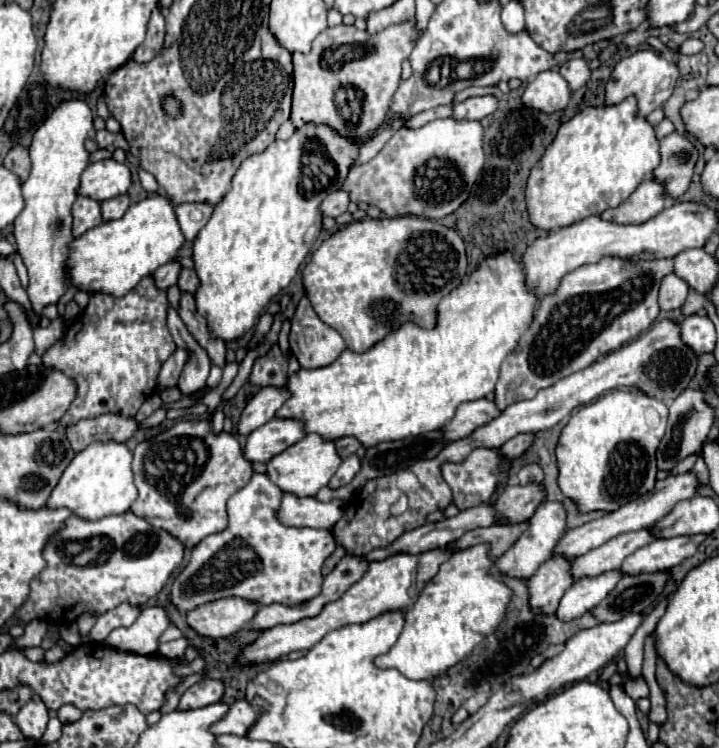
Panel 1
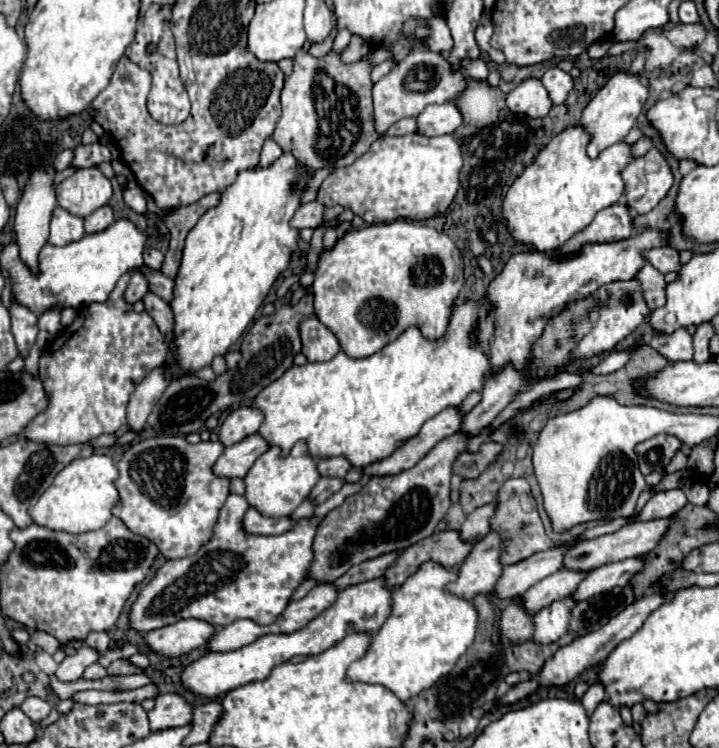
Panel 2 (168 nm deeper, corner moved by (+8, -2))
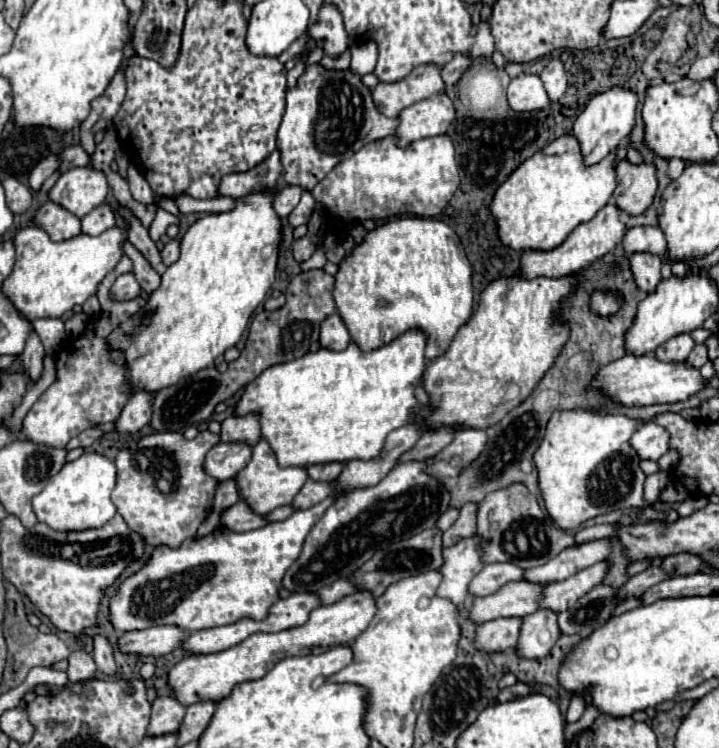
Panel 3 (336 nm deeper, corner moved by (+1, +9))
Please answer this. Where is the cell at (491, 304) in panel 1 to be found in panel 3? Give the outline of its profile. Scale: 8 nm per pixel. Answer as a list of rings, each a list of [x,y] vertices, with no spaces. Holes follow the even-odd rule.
[[[411,328],[405,334],[397,336],[393,342],[371,352],[363,352],[355,342],[351,342],[341,352],[327,348],[307,352],[299,360],[267,368],[263,376],[247,384],[245,394],[235,406],[235,414],[261,414],[261,436],[271,444],[275,456],[279,454],[279,464],[311,466],[331,460],[371,460],[383,452],[385,440],[391,430],[411,422],[411,410],[415,418],[421,414],[419,400],[415,398],[415,388],[423,384],[423,374],[429,364],[425,358],[425,348],[427,334],[419,328]]]

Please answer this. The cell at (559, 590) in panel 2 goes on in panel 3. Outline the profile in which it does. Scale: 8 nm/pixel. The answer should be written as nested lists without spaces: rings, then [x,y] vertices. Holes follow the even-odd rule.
[[[529,580],[511,582],[507,584],[507,588],[501,588],[499,592],[495,592],[495,596],[475,598],[471,608],[461,610],[461,616],[471,616],[471,620],[475,620],[477,624],[483,624],[495,618],[507,618],[507,616],[523,618],[539,610],[545,586],[547,584],[529,582]]]

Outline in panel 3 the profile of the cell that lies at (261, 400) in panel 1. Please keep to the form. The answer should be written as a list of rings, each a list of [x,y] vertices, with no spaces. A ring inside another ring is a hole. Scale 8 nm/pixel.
[[[251,412],[245,416],[229,416],[221,424],[221,442],[249,442],[257,444],[261,438],[259,414]]]

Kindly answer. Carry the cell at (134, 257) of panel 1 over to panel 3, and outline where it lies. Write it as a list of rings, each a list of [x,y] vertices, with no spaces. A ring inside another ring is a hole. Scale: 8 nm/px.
[[[117,226],[99,236],[79,234],[63,242],[53,242],[41,228],[23,228],[15,236],[17,260],[13,274],[3,284],[3,292],[31,322],[37,318],[61,318],[75,304],[83,304],[97,294],[97,286],[123,258],[121,246],[125,240],[127,228]]]

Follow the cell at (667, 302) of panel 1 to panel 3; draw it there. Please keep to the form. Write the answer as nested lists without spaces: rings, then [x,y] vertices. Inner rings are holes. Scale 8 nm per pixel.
[[[649,252],[631,254],[629,266],[639,290],[643,290],[645,294],[655,292],[657,284],[661,282],[661,264],[663,260],[655,254],[649,254]]]

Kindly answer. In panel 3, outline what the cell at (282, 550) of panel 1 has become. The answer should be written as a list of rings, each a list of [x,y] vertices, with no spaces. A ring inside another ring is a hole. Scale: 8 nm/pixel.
[[[345,490],[307,510],[295,510],[287,520],[271,522],[265,528],[235,532],[219,526],[203,538],[187,538],[177,550],[167,546],[155,548],[147,564],[129,576],[109,602],[115,630],[129,632],[149,628],[151,624],[183,624],[187,632],[195,632],[233,624],[243,616],[265,620],[269,608],[279,600],[285,572],[301,556],[309,530],[343,494]]]

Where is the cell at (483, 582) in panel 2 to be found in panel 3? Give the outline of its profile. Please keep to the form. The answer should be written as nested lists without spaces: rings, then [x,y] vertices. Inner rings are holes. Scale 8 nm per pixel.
[[[471,536],[463,538],[459,544],[445,548],[445,564],[441,568],[443,582],[439,586],[439,596],[449,598],[453,604],[461,606],[469,596],[469,582],[483,570],[485,562],[481,558],[483,538]]]

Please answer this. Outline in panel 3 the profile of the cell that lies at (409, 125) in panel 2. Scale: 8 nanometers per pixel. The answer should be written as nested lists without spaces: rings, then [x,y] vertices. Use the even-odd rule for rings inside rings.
[[[311,64],[297,84],[287,90],[287,110],[276,140],[285,168],[283,180],[287,184],[301,184],[303,190],[313,190],[335,164],[353,156],[367,142],[395,134],[397,126],[397,118],[387,118],[375,108],[371,90],[361,82],[359,74]]]

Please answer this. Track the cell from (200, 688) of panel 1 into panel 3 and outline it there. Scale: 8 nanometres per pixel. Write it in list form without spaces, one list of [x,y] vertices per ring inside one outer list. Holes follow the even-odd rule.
[[[173,696],[155,698],[147,732],[177,732],[185,718],[185,710],[187,706],[183,706]]]

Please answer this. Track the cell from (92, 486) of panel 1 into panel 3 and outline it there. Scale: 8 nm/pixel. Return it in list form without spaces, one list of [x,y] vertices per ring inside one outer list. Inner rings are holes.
[[[97,452],[83,454],[81,458],[67,462],[49,480],[45,490],[33,498],[33,512],[39,522],[45,522],[61,532],[99,528],[107,520],[111,520],[117,512],[115,504],[109,498],[115,488],[115,478],[117,478],[117,468],[113,460]]]

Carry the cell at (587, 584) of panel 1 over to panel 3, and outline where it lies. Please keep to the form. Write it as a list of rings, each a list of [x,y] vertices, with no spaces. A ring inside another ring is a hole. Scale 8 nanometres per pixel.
[[[539,608],[531,616],[523,618],[523,632],[519,638],[519,654],[531,658],[543,658],[553,648],[557,638],[561,636],[557,624],[557,612],[549,608]]]

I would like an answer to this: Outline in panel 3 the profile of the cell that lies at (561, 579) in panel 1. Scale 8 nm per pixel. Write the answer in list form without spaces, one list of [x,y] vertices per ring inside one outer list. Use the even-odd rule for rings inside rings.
[[[497,618],[491,622],[483,622],[477,628],[475,646],[485,652],[497,652],[515,648],[521,634],[521,618]]]

